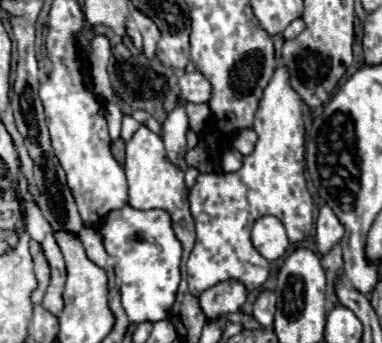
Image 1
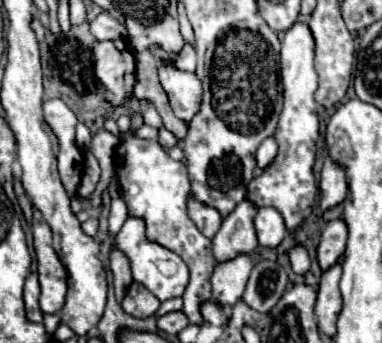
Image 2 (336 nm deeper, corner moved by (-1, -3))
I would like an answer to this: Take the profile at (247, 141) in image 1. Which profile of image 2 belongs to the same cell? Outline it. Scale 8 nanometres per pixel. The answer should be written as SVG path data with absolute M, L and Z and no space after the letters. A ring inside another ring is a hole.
M273 138L263 140L263 144L257 150L257 166L259 168L269 166L269 162L273 162L275 156L277 156L277 142Z

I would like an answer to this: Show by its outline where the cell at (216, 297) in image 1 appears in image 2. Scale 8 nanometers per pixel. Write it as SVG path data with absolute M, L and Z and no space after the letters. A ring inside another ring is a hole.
M245 198L237 204L237 208L223 220L219 232L213 238L213 254L217 262L235 258L241 252L253 252L257 248L253 218L257 214L257 206Z

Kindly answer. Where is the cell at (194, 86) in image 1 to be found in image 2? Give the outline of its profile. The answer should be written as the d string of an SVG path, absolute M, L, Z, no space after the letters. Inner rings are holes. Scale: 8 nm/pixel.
M169 62L159 68L159 82L167 92L173 114L189 124L201 106L201 80Z

